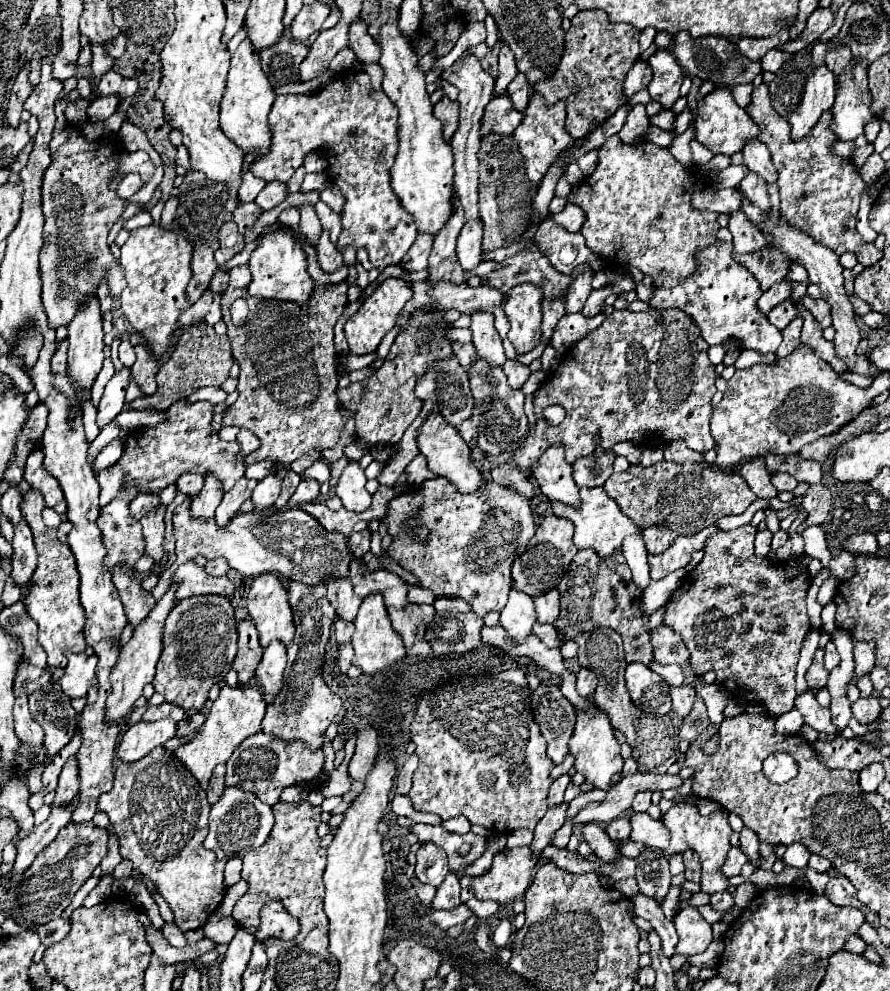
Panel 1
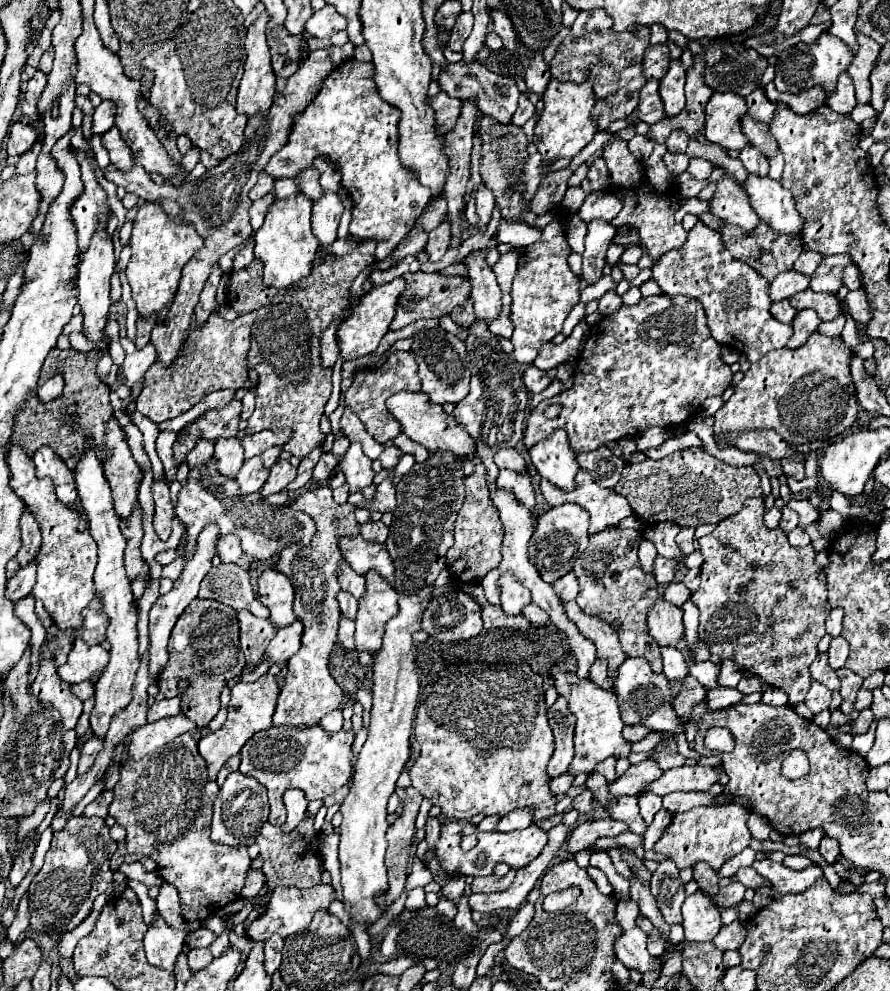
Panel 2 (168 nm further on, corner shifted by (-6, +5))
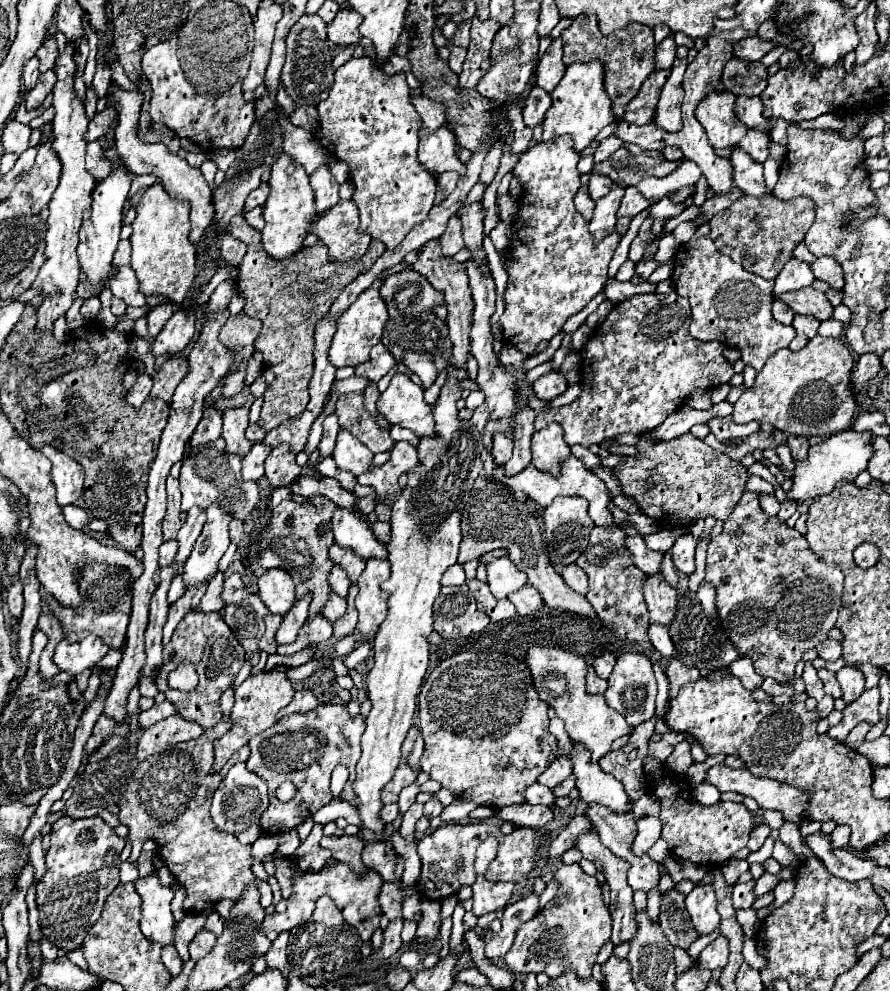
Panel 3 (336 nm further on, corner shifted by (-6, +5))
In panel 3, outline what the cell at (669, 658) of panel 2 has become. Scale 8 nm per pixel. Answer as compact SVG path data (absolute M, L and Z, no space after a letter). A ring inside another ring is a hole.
M650 626L648 636L650 636L652 646L662 654L662 658L670 660L674 656L674 644L672 644L672 638L668 634L668 628L664 628L664 626Z

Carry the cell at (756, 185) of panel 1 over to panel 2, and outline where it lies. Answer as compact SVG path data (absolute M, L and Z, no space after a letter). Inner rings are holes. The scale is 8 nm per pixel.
M746 144L742 150L740 150L740 156L742 164L746 166L748 172L754 172L758 176L768 176L768 160L764 158L764 154L760 154L760 150L756 150L754 146Z

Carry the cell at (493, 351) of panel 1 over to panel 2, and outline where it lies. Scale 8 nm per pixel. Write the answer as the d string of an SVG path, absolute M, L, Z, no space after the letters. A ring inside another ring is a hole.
M472 250L464 264L468 266L468 278L472 284L472 300L474 300L474 312L476 318L492 322L500 312L500 286L496 282L496 276L488 262L480 256L480 250Z

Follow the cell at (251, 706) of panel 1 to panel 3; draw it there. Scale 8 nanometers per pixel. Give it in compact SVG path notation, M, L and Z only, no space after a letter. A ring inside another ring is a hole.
M274 668L274 672L256 672L252 676L248 676L236 690L234 690L234 708L230 714L232 720L232 728L220 736L214 742L214 764L212 764L212 772L220 772L220 768L228 762L228 758L238 752L242 746L246 746L250 742L250 738L254 738L256 734L268 730L270 726L276 724L276 714L280 708L284 708L290 700L292 700L294 688L292 682L286 678L284 668Z

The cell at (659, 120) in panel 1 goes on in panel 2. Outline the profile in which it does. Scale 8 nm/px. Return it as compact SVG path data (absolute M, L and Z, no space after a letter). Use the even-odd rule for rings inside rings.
M648 80L644 90L640 90L640 102L638 102L638 118L646 124L656 124L664 114L664 106L658 94L658 80Z

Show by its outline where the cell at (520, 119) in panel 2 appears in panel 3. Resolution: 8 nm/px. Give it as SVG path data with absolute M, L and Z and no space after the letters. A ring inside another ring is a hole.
M538 86L530 88L528 98L524 102L524 110L522 110L524 124L530 126L530 128L538 126L544 120L544 114L546 114L546 110L548 110L550 104L552 104L552 100L550 100L550 94L548 92L540 90Z

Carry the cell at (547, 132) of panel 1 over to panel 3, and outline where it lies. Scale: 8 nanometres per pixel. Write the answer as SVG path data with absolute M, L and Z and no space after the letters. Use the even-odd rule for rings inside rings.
M600 62L570 64L550 96L552 96L552 106L548 108L544 122L542 122L542 126L544 126L542 140L544 142L548 142L556 136L568 134L574 142L574 150L582 152L606 124L614 122L612 102L610 102L608 94L604 94L604 70L602 70Z

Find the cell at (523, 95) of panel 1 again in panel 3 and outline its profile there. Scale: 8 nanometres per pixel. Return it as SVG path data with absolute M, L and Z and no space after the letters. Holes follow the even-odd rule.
M560 38L552 40L552 44L548 46L548 50L536 66L536 86L540 86L546 92L552 92L564 76L566 66L562 64L562 46L564 42Z

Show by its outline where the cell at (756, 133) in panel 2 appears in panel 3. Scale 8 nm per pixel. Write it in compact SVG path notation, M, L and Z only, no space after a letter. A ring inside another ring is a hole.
M758 96L756 98L738 98L734 112L736 112L738 120L746 124L746 128L770 134L768 132L768 120L762 116L762 102Z

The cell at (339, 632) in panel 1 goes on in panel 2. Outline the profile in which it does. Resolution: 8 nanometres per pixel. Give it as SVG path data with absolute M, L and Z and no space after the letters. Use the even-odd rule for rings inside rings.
M346 590L338 592L338 604L340 604L340 610L342 610L344 616L348 616L348 618L356 616L356 612L358 612L358 600L352 598L352 594L348 594Z

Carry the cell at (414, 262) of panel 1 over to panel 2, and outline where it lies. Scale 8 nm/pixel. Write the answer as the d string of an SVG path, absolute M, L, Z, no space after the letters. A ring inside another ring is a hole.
M442 222L438 228L430 232L426 246L426 252L430 254L430 262L438 262L444 256L444 252L450 248L450 240L452 240L452 232L448 222Z

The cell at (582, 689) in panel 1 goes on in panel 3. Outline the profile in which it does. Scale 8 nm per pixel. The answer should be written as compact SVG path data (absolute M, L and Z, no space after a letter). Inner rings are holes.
M606 652L606 654L602 654L600 658L596 658L596 660L594 660L596 674L598 674L600 678L604 678L604 680L606 680L606 678L610 676L610 672L612 672L614 664L616 664L616 656L614 656L612 652Z

